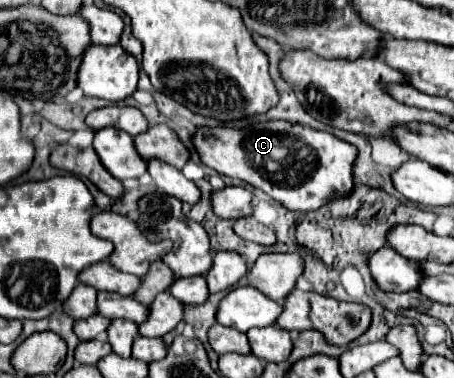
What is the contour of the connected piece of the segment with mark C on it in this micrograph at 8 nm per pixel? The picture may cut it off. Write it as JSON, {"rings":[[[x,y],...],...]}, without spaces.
{"rings":[[[253,121],[251,125],[247,125],[245,129],[237,129],[237,127],[199,127],[195,131],[195,135],[191,137],[201,161],[215,169],[219,175],[225,175],[225,177],[235,177],[235,179],[241,179],[261,191],[265,191],[267,195],[271,195],[275,201],[281,201],[287,209],[291,211],[311,211],[311,209],[319,209],[321,205],[325,205],[333,195],[345,195],[353,189],[353,175],[351,175],[351,167],[353,167],[353,161],[357,157],[357,149],[353,145],[349,145],[347,141],[341,141],[337,139],[335,135],[331,133],[325,133],[325,131],[317,131],[317,129],[311,129],[307,125],[299,125],[299,123],[291,123],[291,121]]]}

